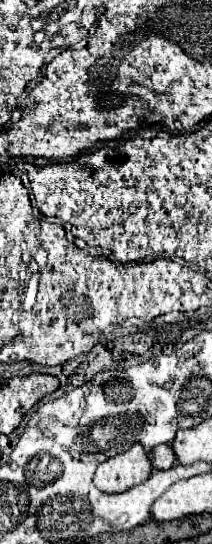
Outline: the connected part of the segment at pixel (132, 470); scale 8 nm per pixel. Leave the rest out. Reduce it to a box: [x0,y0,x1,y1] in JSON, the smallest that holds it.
[94,444,152,494]

